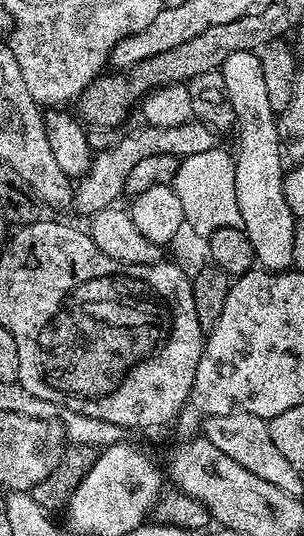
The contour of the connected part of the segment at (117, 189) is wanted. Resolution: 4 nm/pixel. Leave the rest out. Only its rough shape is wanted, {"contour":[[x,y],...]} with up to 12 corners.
{"contour":[[194,119],[142,128],[92,156],[73,189],[85,215],[112,208],[140,159],[217,145]]}

